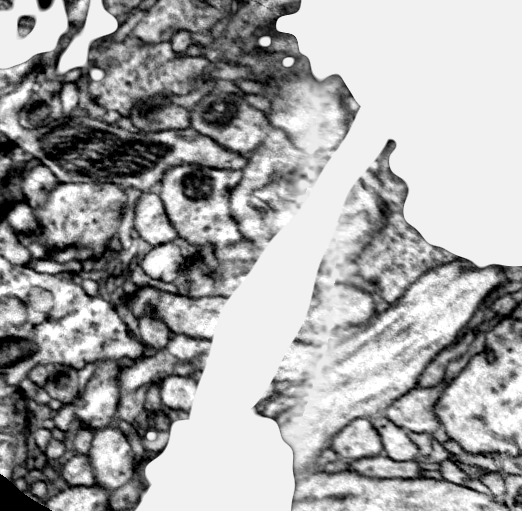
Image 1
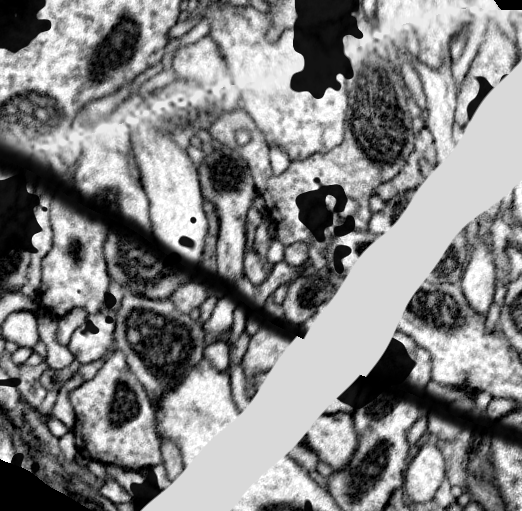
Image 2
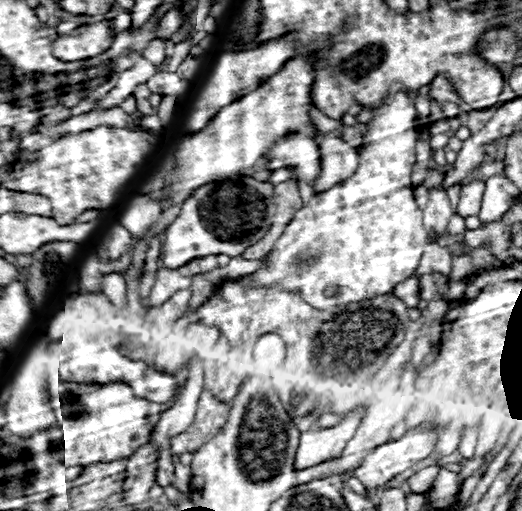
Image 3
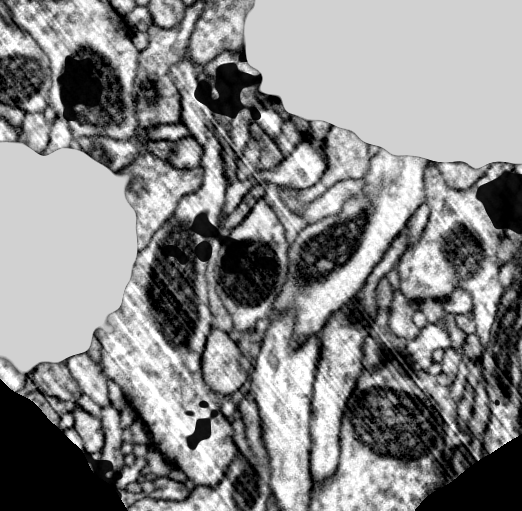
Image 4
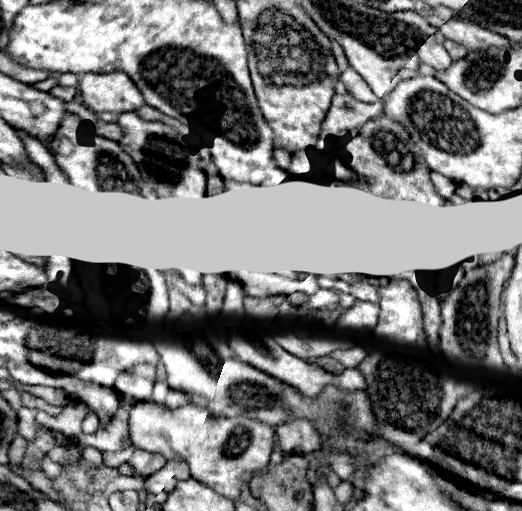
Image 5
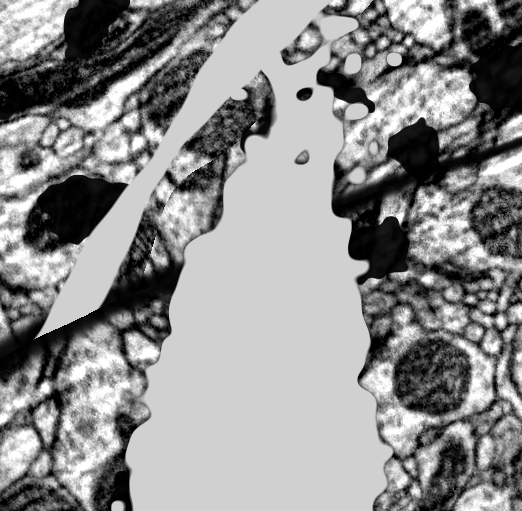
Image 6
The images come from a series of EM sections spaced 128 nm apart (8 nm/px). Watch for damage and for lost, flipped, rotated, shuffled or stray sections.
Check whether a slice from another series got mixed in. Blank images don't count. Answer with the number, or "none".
1

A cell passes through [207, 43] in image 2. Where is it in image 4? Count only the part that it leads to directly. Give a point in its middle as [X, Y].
[221, 370]

